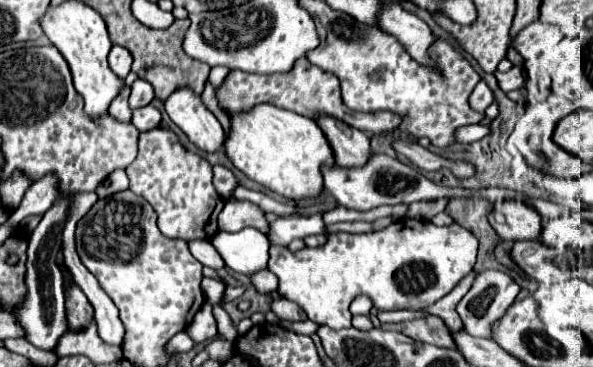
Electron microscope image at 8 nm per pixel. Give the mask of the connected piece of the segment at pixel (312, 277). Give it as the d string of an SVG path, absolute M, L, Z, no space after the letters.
M399 219L387 229L371 233L331 233L327 241L319 247L303 247L291 253L287 247L269 249L269 269L279 277L279 293L295 301L311 321L325 323L331 329L347 329L352 326L349 311L351 301L359 295L367 295L373 301L373 307L379 311L393 309L423 309L445 297L475 265L477 255L477 237L453 223L449 227L437 227L431 221Z

